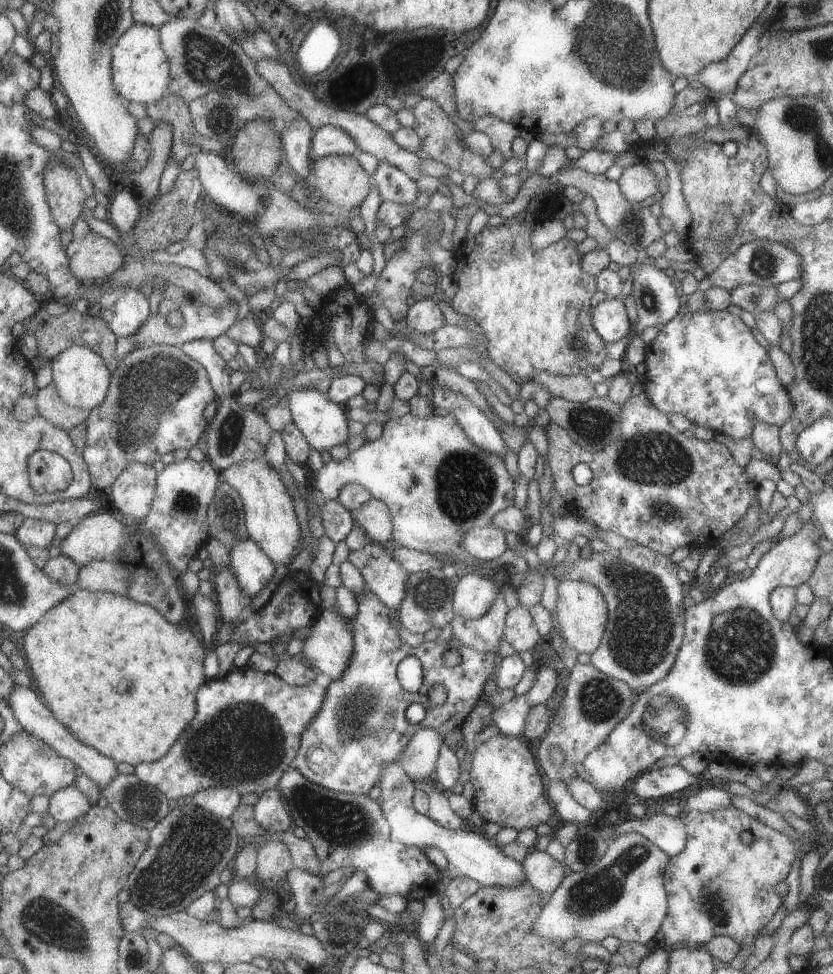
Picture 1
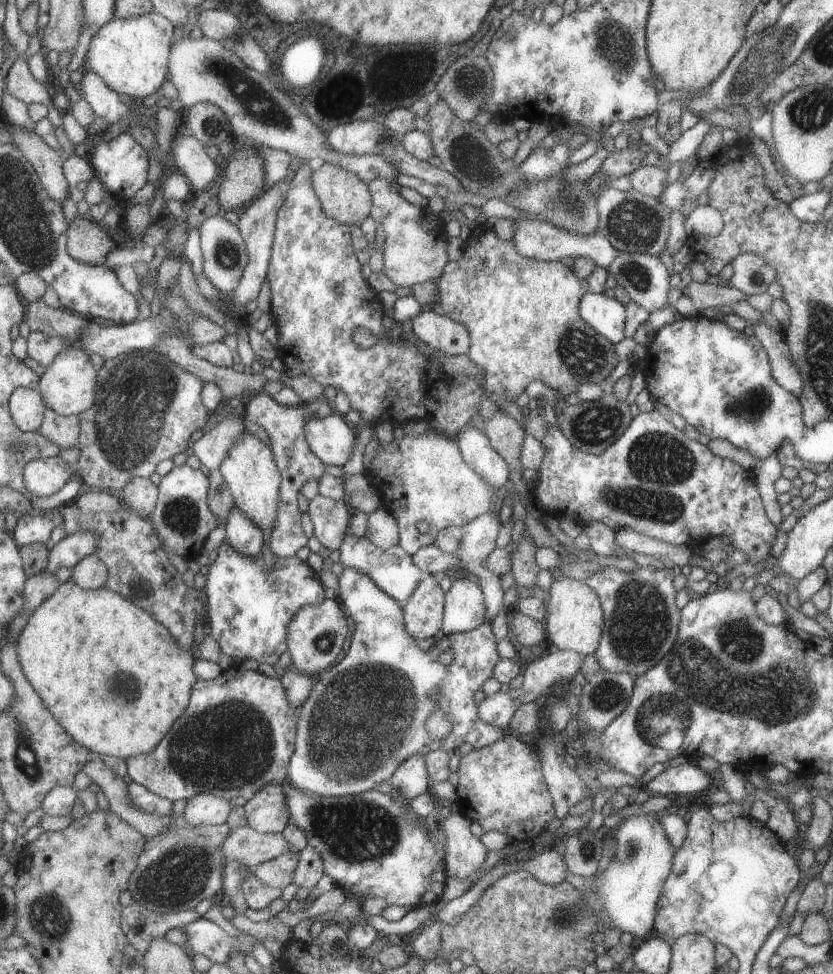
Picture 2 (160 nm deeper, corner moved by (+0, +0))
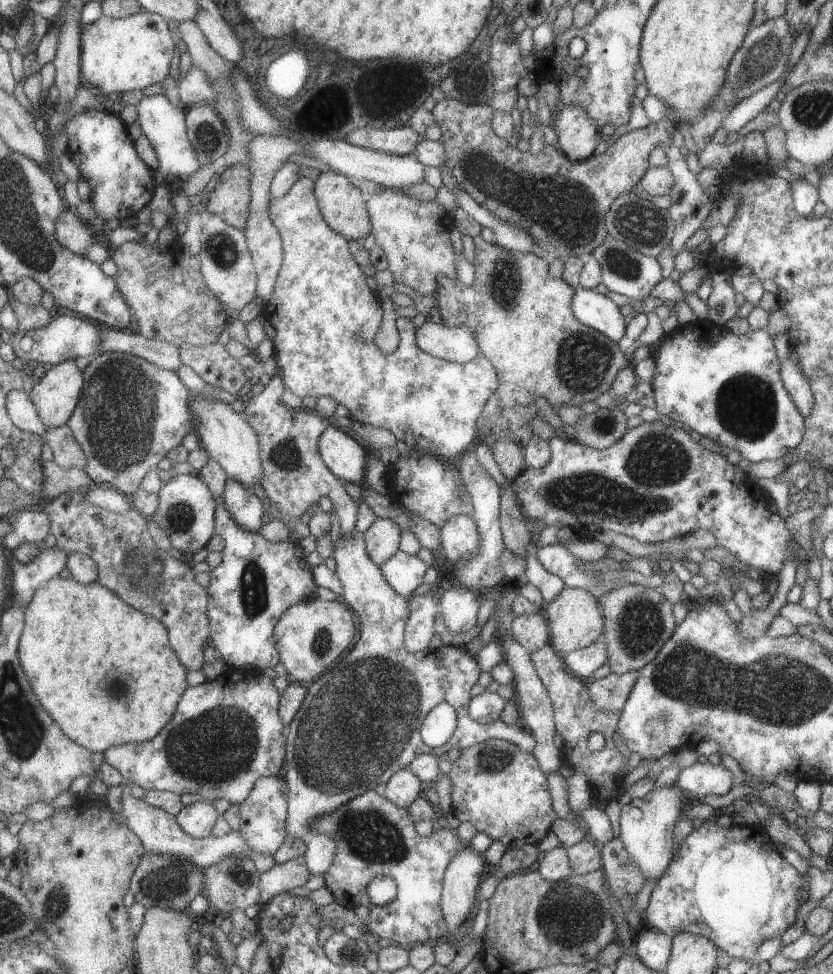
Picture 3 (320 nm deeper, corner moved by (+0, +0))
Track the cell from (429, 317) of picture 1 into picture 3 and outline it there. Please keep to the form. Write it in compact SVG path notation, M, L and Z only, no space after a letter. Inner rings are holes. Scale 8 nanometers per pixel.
M428 318L416 328L415 342L419 350L450 363L463 364L479 354L472 332L468 328L434 324Z

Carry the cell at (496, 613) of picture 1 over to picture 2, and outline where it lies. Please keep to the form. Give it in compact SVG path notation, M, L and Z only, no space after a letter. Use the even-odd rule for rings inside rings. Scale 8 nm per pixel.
M490 512L476 516L471 522L467 522L467 524L461 527L462 533L459 544L452 552L452 555L458 560L459 571L463 575L473 578L480 586L482 595L484 596L484 605L486 606L486 622L489 623L497 614L505 610L502 600L503 597L507 596L507 592L502 592L499 587L499 577L486 567L486 558L496 547L495 537L497 536L497 530L499 530L500 525L497 515L492 515Z

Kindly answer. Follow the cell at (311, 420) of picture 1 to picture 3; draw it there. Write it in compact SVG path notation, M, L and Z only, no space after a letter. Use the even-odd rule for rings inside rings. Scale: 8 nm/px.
M331 423L318 438L318 451L325 466L339 480L362 486L364 480L365 452L351 436Z

